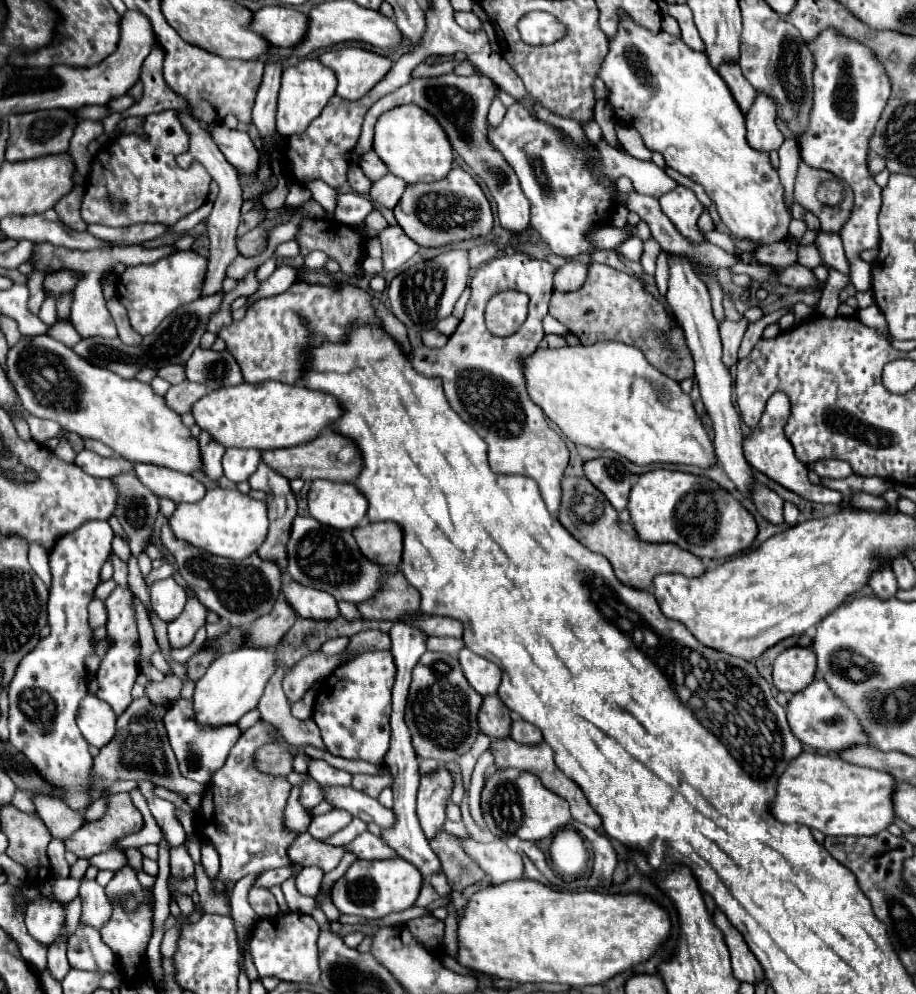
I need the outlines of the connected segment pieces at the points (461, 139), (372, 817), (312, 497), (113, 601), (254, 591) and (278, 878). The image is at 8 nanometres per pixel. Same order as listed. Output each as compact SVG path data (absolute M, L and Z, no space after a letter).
M454 72L450 74L442 74L438 78L418 78L418 80L410 80L406 86L398 88L392 94L386 94L384 98L380 98L368 112L366 112L366 122L362 124L362 132L360 138L354 146L354 154L364 154L366 150L370 150L372 146L372 136L374 136L374 124L368 124L368 118L374 122L378 120L378 116L386 110L392 110L400 104L416 104L420 108L424 108L426 112L434 114L434 118L438 120L438 124L442 126L442 130L446 132L454 154L458 154L468 166L470 170L484 180L484 184L488 186L492 198L496 200L498 206L498 218L500 224L508 230L508 232L520 232L524 228L528 228L530 224L530 200L524 196L520 182L514 174L514 170L510 168L510 164L504 160L504 156L490 144L488 140L488 108L492 104L492 100L498 94L498 86L484 74L474 74L474 76L456 76Z
M352 786L342 788L324 788L324 800L328 800L334 808L348 810L352 816L362 818L364 822L374 822L380 828L392 828L394 826L394 810L382 806L378 800L370 798L368 794L354 790Z
M314 480L308 492L308 510L322 524L352 530L364 522L368 498L354 484Z
M112 554L112 562L114 562L114 580L118 582L118 588L106 598L106 608L108 608L108 622L106 622L106 630L108 630L108 638L114 642L114 646L110 648L110 654L106 654L106 658L102 660L100 664L100 670L96 674L98 678L98 692L96 696L104 702L108 702L112 706L112 710L116 714L122 714L132 698L130 698L130 690L134 686L134 680L138 676L138 666L136 666L136 660L138 660L138 650L134 648L136 640L138 640L138 630L136 630L136 622L134 622L134 612L130 608L130 600L132 600L132 592L128 588L128 570L126 570L126 564L120 562L114 554Z
M168 524L162 526L162 544L170 550L170 554L176 558L178 570L186 584L194 590L198 600L212 612L216 612L222 620L226 620L232 626L250 626L256 618L266 616L276 598L280 596L282 588L282 570L272 564L258 558L258 554L252 554L244 560L230 560L216 554L210 554L202 548L196 548L180 538L174 536Z
M286 866L286 868L282 868L282 870L268 870L268 872L262 872L260 876L258 876L258 880L252 884L252 888L272 888L272 886L276 886L276 884L282 884L286 878L290 878L294 874L294 870L292 870L292 866Z

